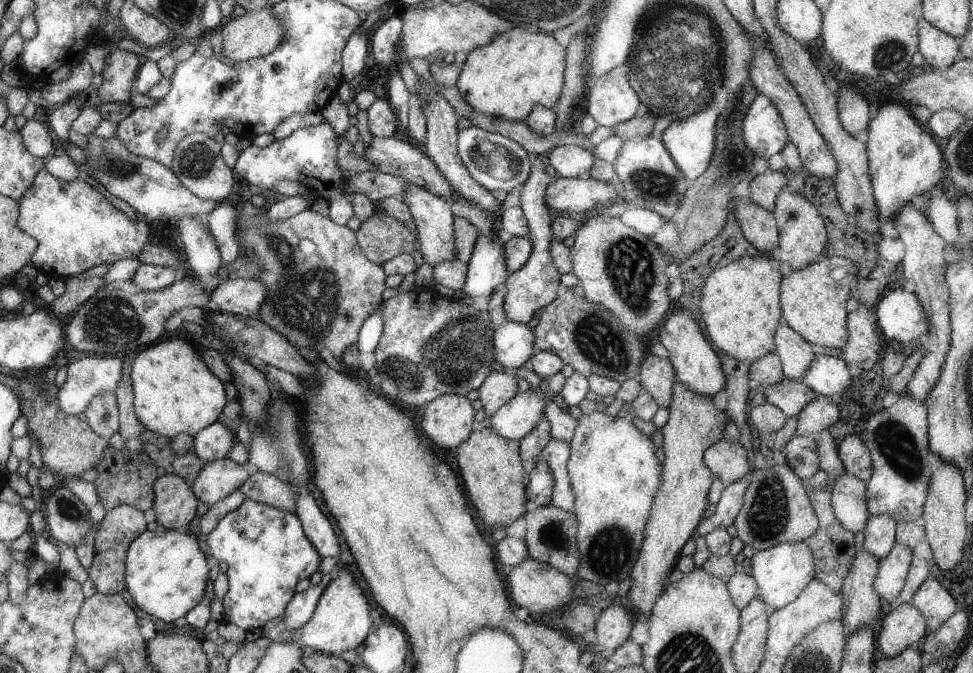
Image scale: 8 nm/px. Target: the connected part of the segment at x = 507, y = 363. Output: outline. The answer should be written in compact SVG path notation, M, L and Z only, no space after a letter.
M505 322L499 326L493 334L493 346L495 346L495 362L505 366L509 372L527 366L531 360L533 346L535 346L535 334L533 328L525 324L513 324Z

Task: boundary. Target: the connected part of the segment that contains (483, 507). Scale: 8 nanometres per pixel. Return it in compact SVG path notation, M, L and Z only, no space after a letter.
M491 428L475 430L465 444L455 448L455 460L461 472L461 480L465 480L465 492L469 492L469 500L473 500L473 508L477 508L479 518L485 524L511 526L527 504L525 498L525 472L521 468L519 440L505 440L495 434Z

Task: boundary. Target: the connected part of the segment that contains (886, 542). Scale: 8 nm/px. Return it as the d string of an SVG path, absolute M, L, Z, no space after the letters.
M869 516L863 530L863 550L875 556L877 560L885 560L895 546L895 530L897 522L893 520L893 516Z

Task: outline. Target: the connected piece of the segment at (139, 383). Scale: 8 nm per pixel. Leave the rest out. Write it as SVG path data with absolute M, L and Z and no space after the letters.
M167 338L141 350L131 360L127 374L133 386L133 408L137 420L147 432L165 438L177 434L197 436L197 432L209 428L217 420L227 404L219 378L209 370L205 360L179 338Z

